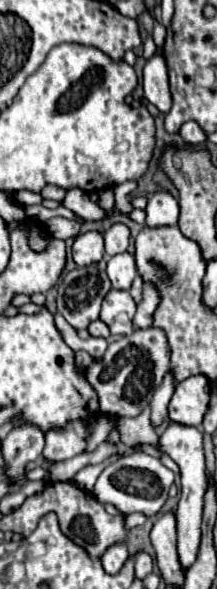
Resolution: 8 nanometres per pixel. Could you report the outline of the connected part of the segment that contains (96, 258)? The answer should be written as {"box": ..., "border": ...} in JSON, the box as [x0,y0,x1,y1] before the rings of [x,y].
{"box":[72,232,104,266],"border":[[[100,232],[78,234],[72,244],[72,258],[78,266],[98,264],[104,258],[104,240]]]}

